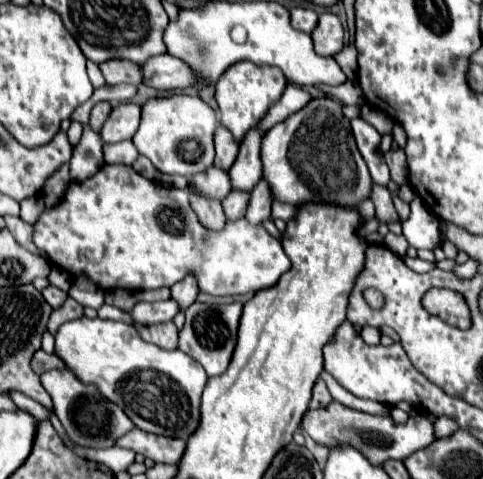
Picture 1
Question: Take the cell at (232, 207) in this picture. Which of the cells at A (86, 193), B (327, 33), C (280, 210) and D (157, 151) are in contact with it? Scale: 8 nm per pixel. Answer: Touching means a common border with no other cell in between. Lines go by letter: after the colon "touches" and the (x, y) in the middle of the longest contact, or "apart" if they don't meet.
A: touches (235, 219)
B: apart
C: apart
D: apart

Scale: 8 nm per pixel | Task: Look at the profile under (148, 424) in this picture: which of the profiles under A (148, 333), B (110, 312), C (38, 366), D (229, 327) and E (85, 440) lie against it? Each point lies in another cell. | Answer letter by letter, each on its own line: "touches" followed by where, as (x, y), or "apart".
A: touches (152, 343)
B: touches (113, 320)
C: touches (61, 359)
D: touches (195, 361)
E: touches (102, 394)

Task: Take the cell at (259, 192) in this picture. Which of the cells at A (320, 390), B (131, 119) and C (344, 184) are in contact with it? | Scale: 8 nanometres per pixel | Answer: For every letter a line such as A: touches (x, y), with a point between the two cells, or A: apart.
A: apart
B: apart
C: touches (270, 187)

